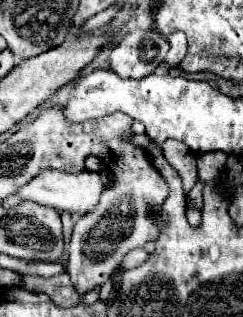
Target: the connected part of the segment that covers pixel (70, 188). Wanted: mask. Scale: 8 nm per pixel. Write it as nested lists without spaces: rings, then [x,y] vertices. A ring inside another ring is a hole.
[[[43,171],[29,185],[19,189],[17,195],[27,201],[35,201],[39,205],[47,205],[53,209],[69,211],[75,215],[87,215],[95,209],[95,203],[99,203],[101,191],[103,191],[103,181],[99,173],[83,171],[75,175],[75,173],[63,173],[63,171]]]

